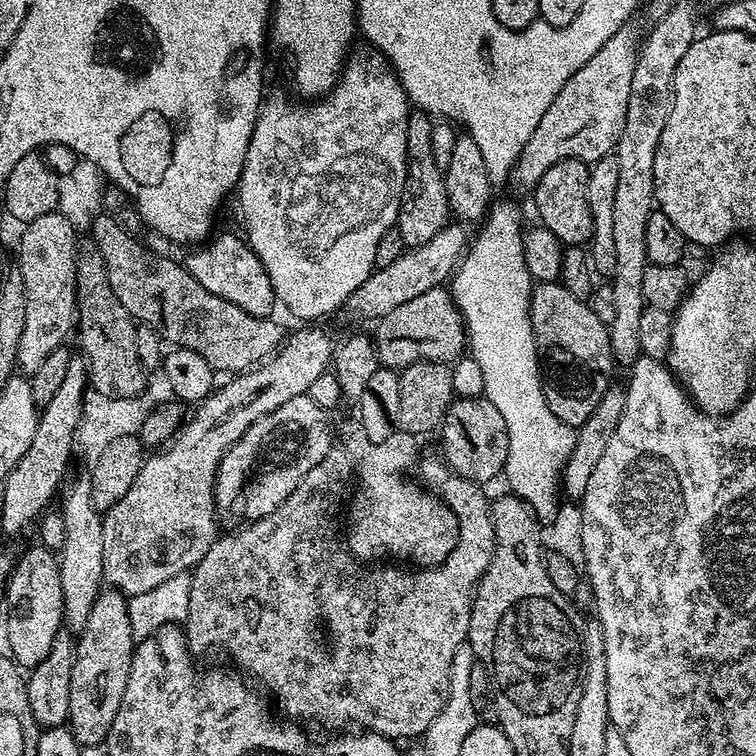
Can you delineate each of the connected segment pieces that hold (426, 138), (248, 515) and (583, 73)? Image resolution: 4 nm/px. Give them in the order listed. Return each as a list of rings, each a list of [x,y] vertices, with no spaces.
[[[412,110],[408,113],[406,126],[408,173],[394,225],[402,234],[408,248],[417,248],[419,244],[430,242],[430,238],[434,238],[434,234],[438,234],[438,230],[442,230],[450,222],[444,174],[438,162],[434,162],[434,146],[430,142],[433,123],[433,117],[426,112]]]
[[[310,397],[290,398],[266,414],[222,458],[216,475],[216,515],[228,526],[253,524],[266,514],[274,514],[290,498],[298,482],[334,447],[333,429],[328,429],[329,413]]]
[[[625,26],[568,79],[566,86],[558,90],[558,98],[550,102],[550,110],[542,114],[534,134],[530,134],[530,142],[522,150],[514,169],[514,180],[517,180],[522,187],[528,190],[535,189],[536,184],[542,178],[550,166],[554,166],[563,160],[582,160],[585,162],[595,162],[603,156],[609,155],[615,149],[618,138],[622,134],[622,126],[626,123],[626,106],[630,103],[630,82],[634,78],[634,66],[636,65],[636,53],[638,51],[637,41],[632,41],[631,27]]]

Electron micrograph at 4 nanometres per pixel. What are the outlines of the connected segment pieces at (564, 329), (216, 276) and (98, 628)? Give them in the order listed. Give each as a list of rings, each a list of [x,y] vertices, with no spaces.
[[[537,283],[532,289],[528,307],[532,333],[536,339],[536,354],[540,358],[540,371],[544,397],[554,410],[554,418],[577,429],[586,418],[594,414],[602,394],[610,386],[614,361],[610,346],[610,328],[594,314],[588,300],[579,300],[563,284]]]
[[[217,231],[207,242],[193,247],[188,257],[183,257],[182,263],[210,294],[218,294],[218,298],[226,298],[226,302],[234,302],[234,306],[242,306],[246,314],[263,316],[265,318],[277,311],[278,301],[274,294],[274,286],[270,286],[270,274],[266,274],[266,266],[254,254],[247,239],[243,235],[235,236],[232,232]]]
[[[101,591],[94,610],[90,610],[90,618],[86,618],[86,626],[78,632],[74,670],[70,670],[68,724],[81,746],[103,745],[107,741],[114,714],[122,706],[122,694],[126,694],[134,651],[128,599],[123,592]]]

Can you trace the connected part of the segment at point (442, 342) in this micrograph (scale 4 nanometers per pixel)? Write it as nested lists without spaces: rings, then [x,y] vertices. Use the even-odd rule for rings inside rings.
[[[444,286],[426,290],[426,294],[418,294],[418,298],[410,298],[410,302],[379,317],[375,324],[376,357],[385,368],[402,370],[419,360],[436,360],[439,364],[452,366],[466,352],[468,333],[464,315],[460,313],[451,291]]]

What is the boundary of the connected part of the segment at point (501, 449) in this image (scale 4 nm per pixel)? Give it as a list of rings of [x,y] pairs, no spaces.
[[[464,396],[453,399],[444,420],[440,423],[438,437],[443,459],[467,480],[487,485],[487,480],[499,477],[506,466],[506,454],[510,450],[510,438],[506,432],[506,422],[494,402],[487,398]]]

